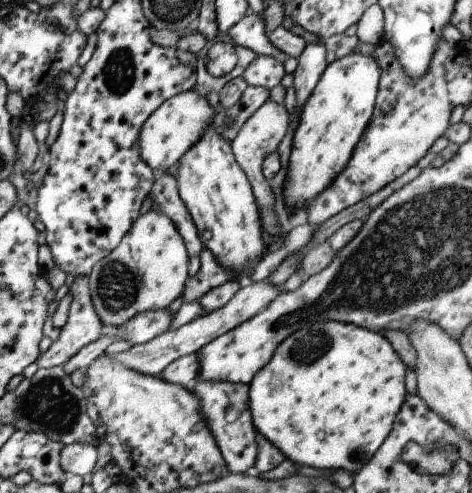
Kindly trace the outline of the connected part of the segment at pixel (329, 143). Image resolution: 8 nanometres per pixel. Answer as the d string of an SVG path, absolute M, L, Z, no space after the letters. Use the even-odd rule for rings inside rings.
M366 53L349 54L328 63L323 69L317 84L301 107L298 125L292 136L286 175L280 188L282 202L288 216L299 210L305 210L306 206L345 168L361 133L371 118L379 71L378 64L372 59L371 53L369 55Z

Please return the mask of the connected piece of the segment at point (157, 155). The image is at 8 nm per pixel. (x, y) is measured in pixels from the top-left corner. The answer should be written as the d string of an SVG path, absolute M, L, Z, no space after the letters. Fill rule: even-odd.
M193 89L164 100L141 125L137 140L141 160L153 170L166 171L200 139L213 115L213 107L209 106L207 99Z

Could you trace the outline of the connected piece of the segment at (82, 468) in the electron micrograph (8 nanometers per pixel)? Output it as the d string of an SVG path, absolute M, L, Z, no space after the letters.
M73 443L61 447L58 454L60 469L68 474L84 477L90 475L97 460L97 449L93 445Z

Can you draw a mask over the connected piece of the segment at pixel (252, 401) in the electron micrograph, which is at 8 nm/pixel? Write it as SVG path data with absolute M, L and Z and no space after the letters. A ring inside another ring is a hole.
M319 321L308 324L286 336L273 351L271 358L262 366L248 384L248 405L251 424L254 430L275 448L278 448L296 466L311 466L319 470L356 472L375 454L389 434L392 422L399 407L403 404L406 392L403 384L406 366L389 344L377 331L372 331L353 323L339 321Z

